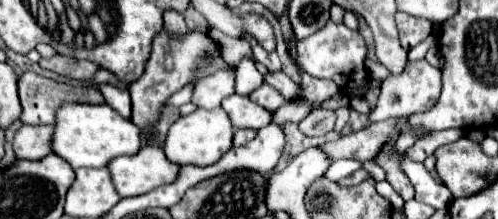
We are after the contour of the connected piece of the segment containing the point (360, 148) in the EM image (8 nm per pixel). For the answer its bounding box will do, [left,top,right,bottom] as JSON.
[322,120,398,162]

